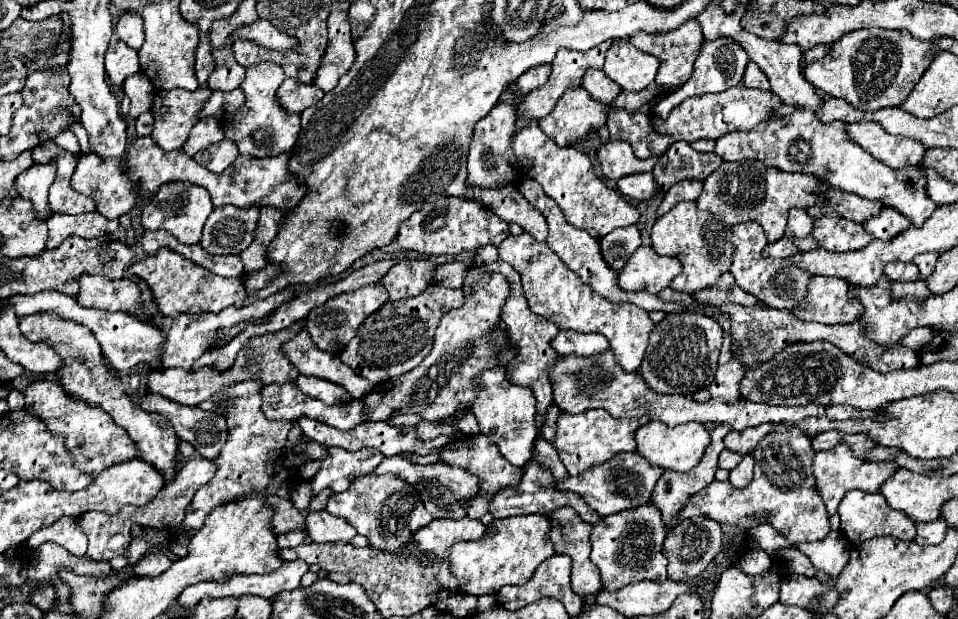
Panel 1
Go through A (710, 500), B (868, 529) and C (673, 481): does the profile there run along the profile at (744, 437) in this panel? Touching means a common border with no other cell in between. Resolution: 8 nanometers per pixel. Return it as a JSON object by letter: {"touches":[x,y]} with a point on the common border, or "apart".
{"A":{"touches":[762,438]},"B":"apart","C":{"touches":[724,436]}}

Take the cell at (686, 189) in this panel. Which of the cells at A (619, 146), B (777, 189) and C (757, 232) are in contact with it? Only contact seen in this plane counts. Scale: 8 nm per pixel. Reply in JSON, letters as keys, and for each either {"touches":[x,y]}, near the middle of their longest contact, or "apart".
{"A":"apart","B":{"touches":[701,191]},"C":"apart"}

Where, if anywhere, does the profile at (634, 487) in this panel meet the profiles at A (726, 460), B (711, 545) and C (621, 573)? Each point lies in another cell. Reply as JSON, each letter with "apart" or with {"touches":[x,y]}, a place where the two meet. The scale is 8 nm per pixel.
{"A":"apart","B":"apart","C":{"touches":[626,509]}}

